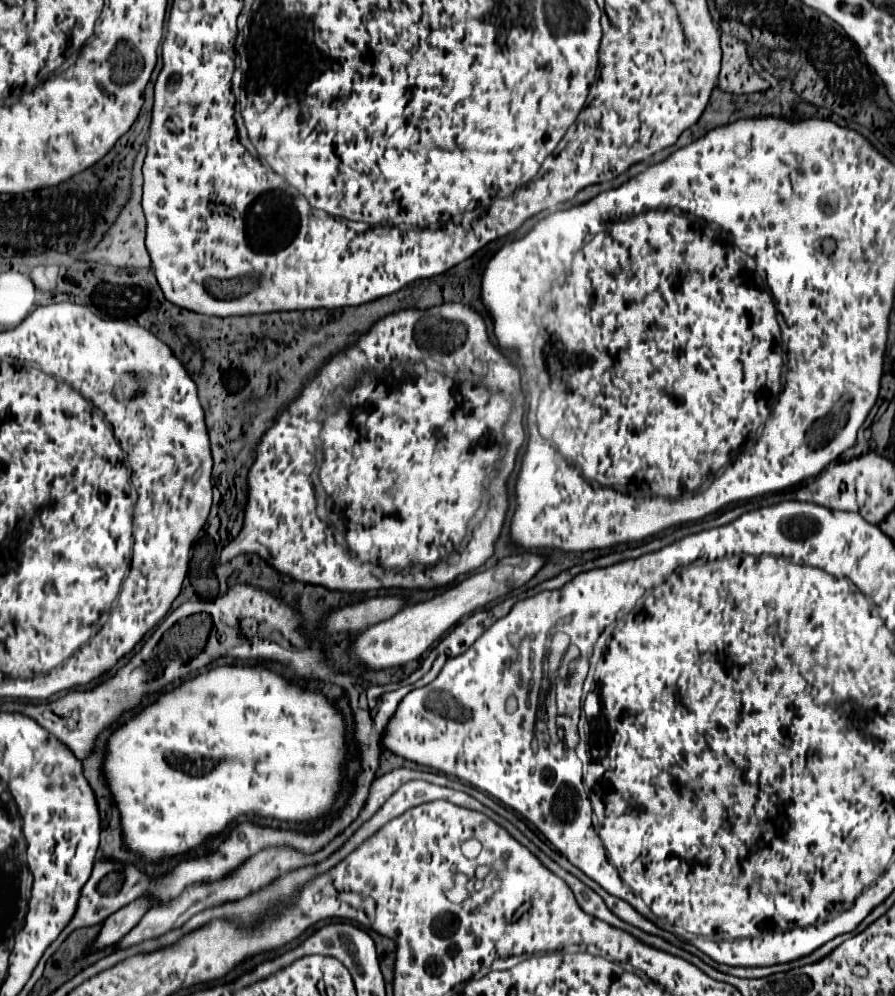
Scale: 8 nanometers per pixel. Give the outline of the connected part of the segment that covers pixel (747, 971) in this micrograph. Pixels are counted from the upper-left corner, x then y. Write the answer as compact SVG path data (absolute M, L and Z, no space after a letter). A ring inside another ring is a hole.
M701 956L701 960L709 966L713 966L715 970L721 970L721 972L727 972L727 974L733 974L733 976L739 976L739 978L765 978L769 974L775 974L775 972L783 972L785 966L773 966L773 968L729 968L725 964L713 964L713 960L709 960L709 956Z

